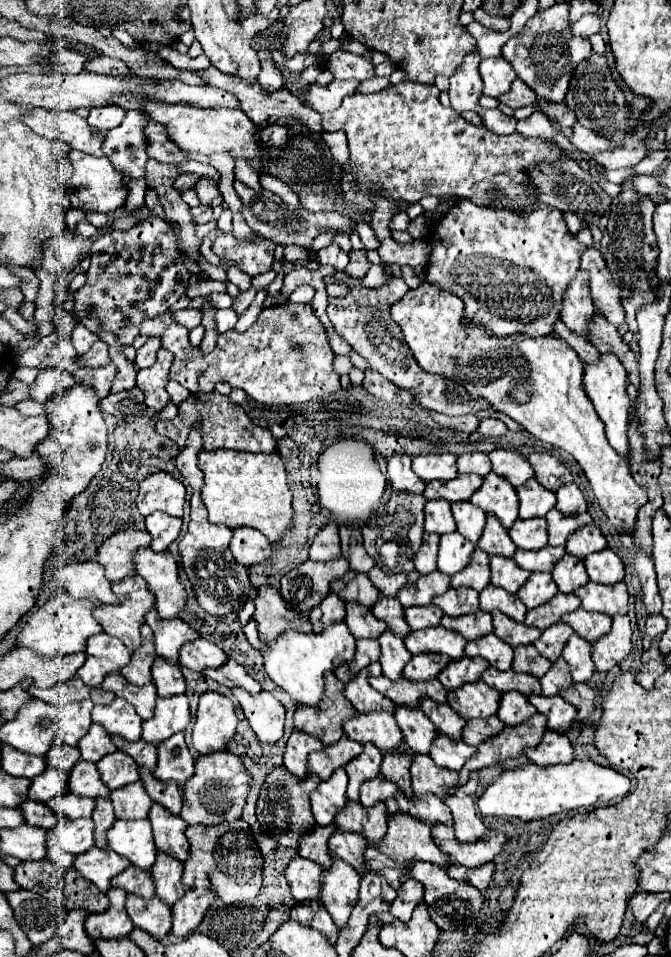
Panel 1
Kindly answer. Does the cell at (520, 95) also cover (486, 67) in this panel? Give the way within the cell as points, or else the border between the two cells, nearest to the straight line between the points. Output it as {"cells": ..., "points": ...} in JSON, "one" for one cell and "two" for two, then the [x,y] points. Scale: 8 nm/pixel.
{"cells":"two","points":[[497,99],[501,94],[506,94],[507,92],[509,92],[513,80],[515,80],[515,78],[518,77]]}

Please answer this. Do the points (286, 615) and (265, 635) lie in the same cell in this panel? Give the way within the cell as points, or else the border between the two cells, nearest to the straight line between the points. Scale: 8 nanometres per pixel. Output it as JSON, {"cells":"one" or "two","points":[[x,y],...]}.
{"cells":"one","points":[[274,620]]}

